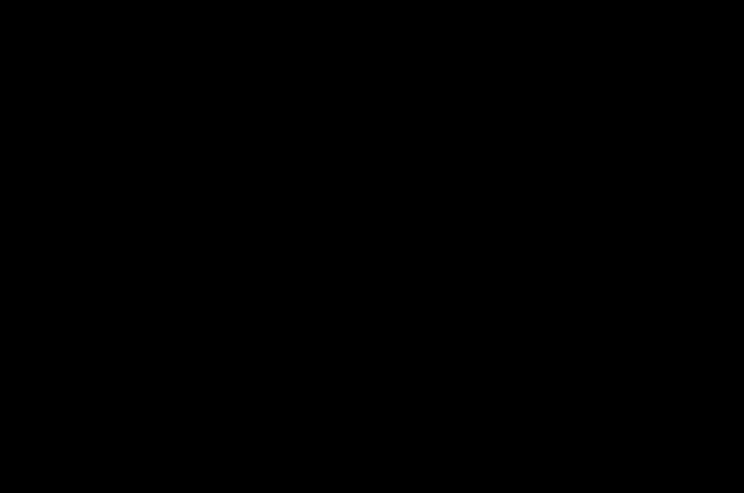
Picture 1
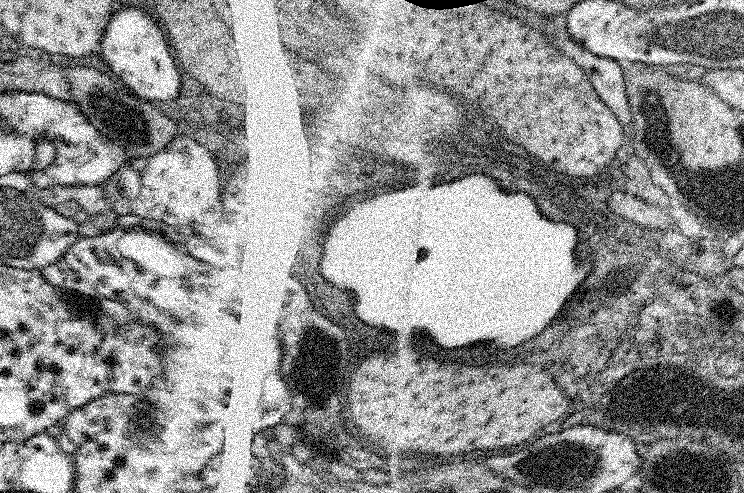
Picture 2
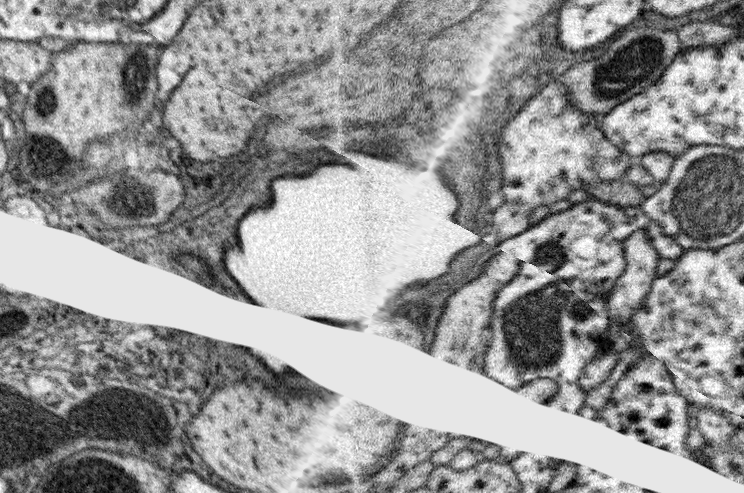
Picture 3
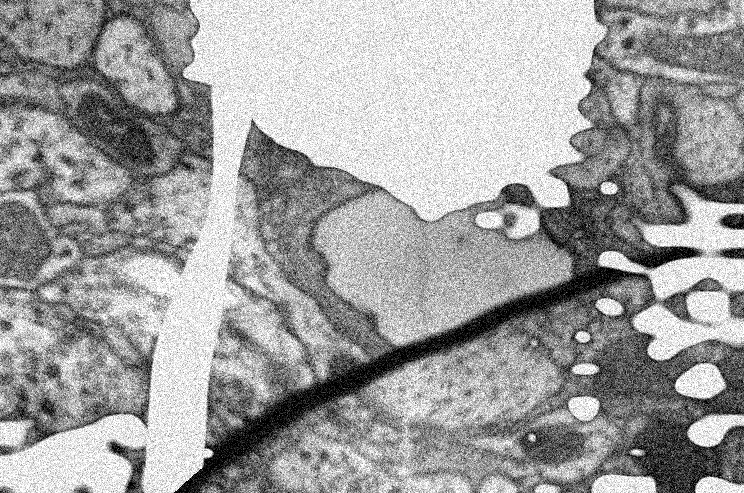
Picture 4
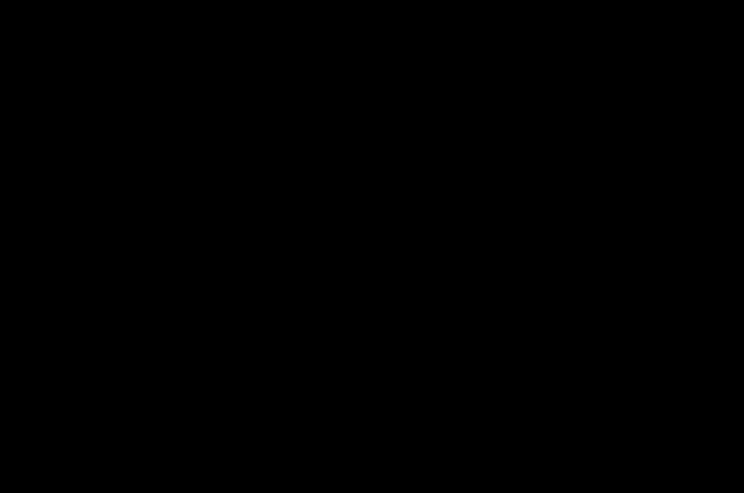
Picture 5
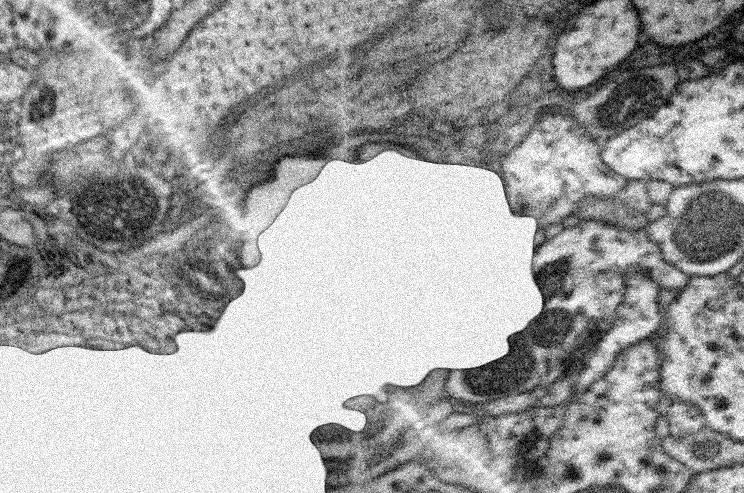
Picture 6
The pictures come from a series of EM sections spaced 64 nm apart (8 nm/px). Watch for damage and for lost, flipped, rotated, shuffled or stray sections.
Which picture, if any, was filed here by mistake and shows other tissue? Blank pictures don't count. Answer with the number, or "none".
none

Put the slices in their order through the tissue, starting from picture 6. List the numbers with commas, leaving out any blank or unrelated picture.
6, 3, 4, 2

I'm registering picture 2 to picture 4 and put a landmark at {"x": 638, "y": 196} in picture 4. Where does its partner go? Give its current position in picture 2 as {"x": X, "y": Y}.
{"x": 639, "y": 180}

